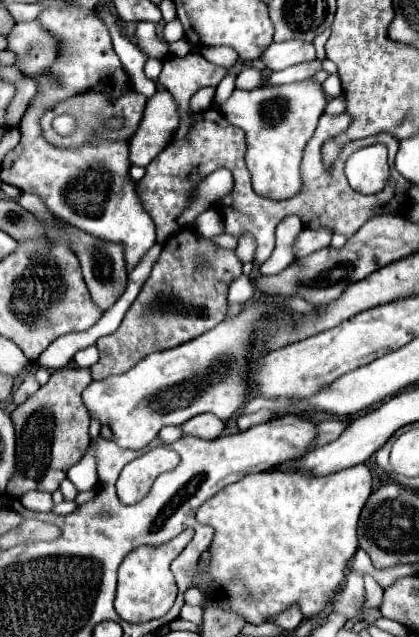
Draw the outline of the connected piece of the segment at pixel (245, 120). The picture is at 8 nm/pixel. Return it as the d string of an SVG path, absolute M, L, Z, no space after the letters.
M305 79L289 85L267 85L257 89L241 91L235 89L227 103L221 107L225 119L245 131L247 151L245 161L251 173L253 191L261 197L283 201L299 195L303 179L299 173L301 157L307 141L313 137L319 117L325 113L327 97L321 83Z

